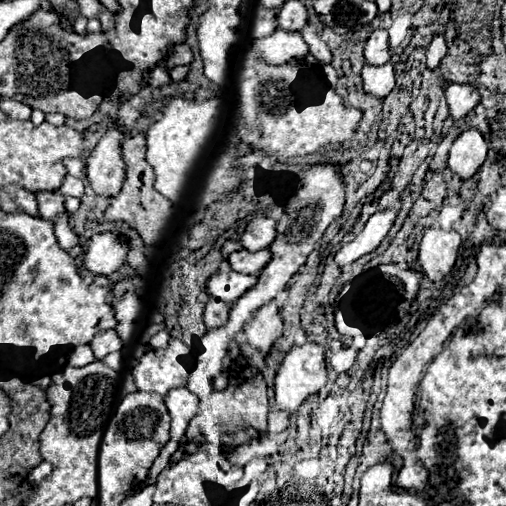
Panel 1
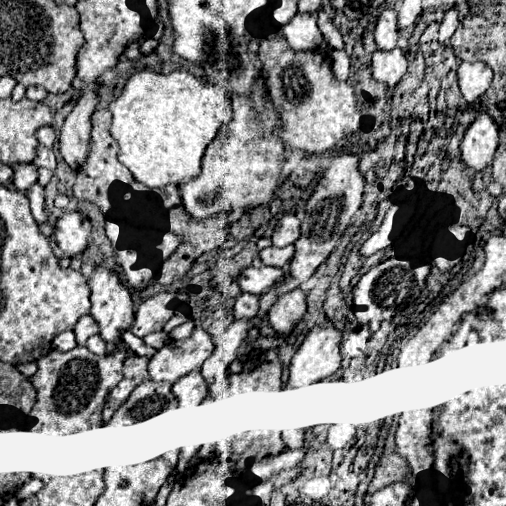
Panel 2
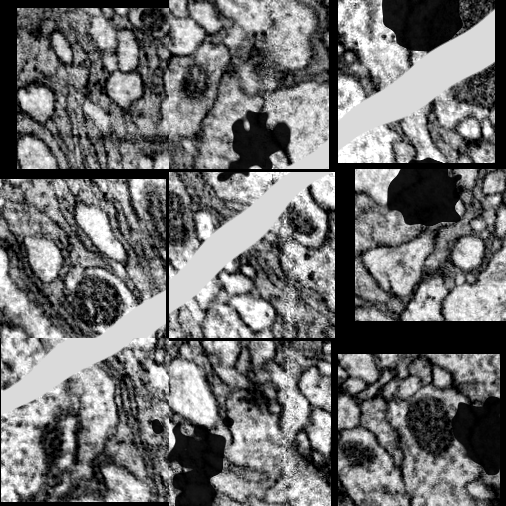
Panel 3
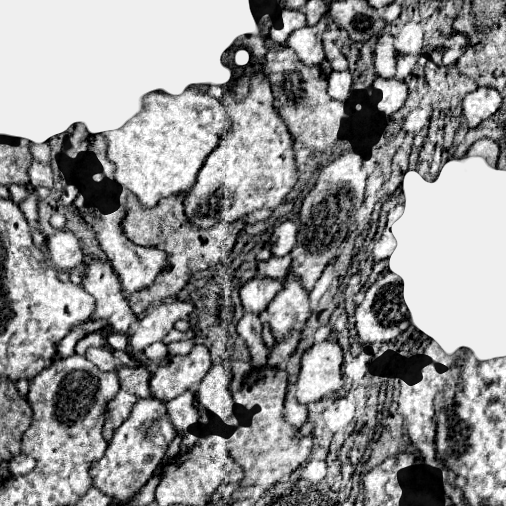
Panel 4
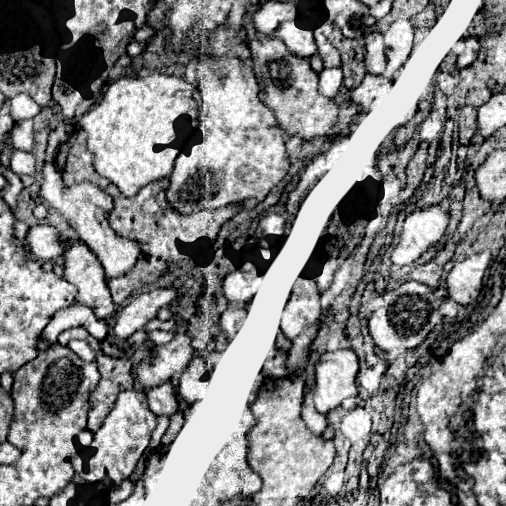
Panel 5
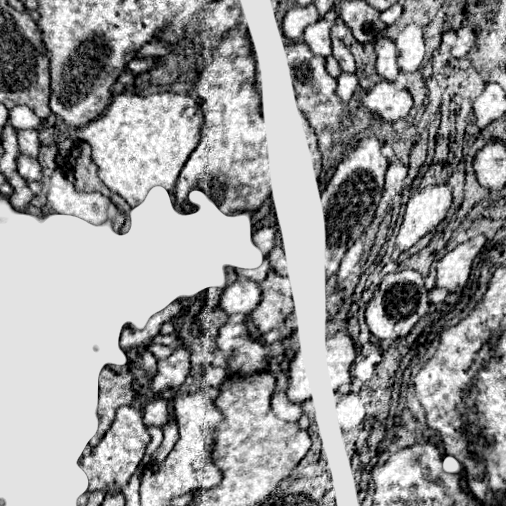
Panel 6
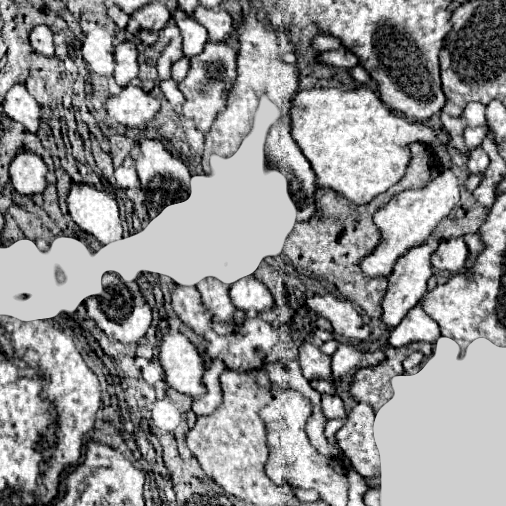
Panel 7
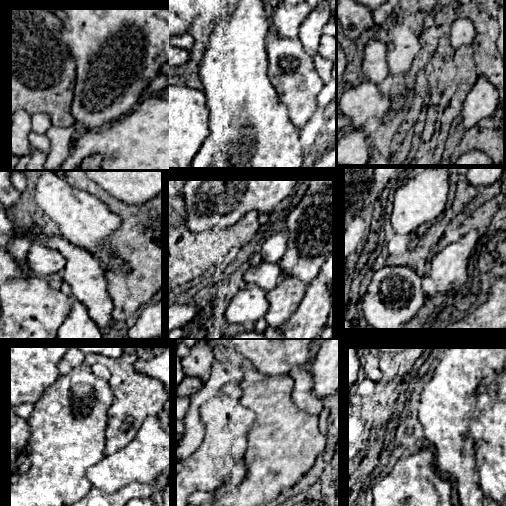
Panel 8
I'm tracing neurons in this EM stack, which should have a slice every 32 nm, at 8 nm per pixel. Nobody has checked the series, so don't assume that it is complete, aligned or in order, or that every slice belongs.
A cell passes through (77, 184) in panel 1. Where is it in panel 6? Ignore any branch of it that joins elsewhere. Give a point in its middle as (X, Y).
(29, 168)

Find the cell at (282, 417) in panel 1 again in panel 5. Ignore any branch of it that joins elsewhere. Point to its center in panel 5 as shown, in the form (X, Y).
(317, 422)

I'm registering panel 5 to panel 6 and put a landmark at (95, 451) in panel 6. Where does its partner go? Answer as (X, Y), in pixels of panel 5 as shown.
(95, 438)

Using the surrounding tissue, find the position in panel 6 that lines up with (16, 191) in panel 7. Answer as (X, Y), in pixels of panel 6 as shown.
(505, 187)

